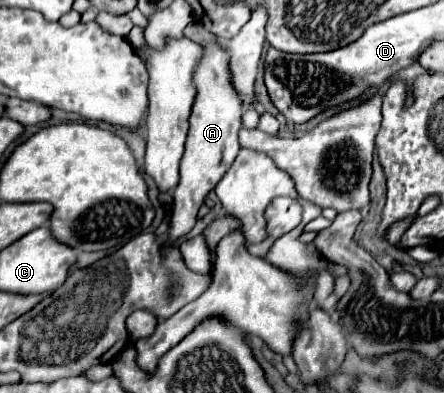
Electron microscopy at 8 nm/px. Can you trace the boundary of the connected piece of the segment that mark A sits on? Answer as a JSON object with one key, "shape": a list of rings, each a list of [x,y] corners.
{"shape":[[[208,43],[202,49],[202,57],[194,69],[194,87],[196,99],[192,105],[190,115],[190,131],[186,139],[186,151],[180,161],[180,183],[174,189],[174,213],[172,213],[172,227],[170,237],[186,235],[194,223],[200,205],[204,203],[206,195],[216,187],[222,175],[234,163],[240,145],[238,145],[238,129],[240,129],[240,115],[242,115],[242,101],[238,91],[232,85],[230,77],[230,55],[222,43]]]}

